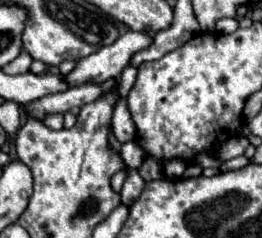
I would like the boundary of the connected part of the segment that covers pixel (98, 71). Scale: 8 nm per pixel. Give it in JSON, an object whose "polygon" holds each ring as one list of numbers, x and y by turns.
{"polygon":[[128,31,120,35,112,45,102,47,100,51,78,59,76,67,62,79,70,87,80,87,88,83,104,83,106,79,118,79,124,67,128,67,134,53,146,49,152,39,146,33]]}

